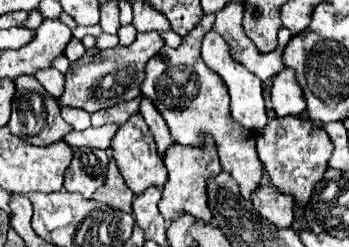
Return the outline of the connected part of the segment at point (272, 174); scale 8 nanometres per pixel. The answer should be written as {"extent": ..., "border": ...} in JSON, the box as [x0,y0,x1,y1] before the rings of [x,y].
{"extent":[258,117,332,205],"border":[[[276,117],[258,135],[258,157],[278,191],[292,195],[296,205],[306,205],[316,183],[324,179],[332,155],[332,141],[322,127],[302,117]]]}

